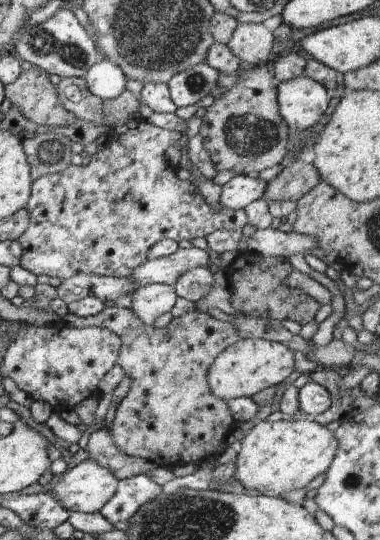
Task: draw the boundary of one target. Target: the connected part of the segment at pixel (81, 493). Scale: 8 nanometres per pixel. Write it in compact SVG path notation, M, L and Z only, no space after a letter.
M89 458L64 472L62 479L54 482L48 492L72 515L98 515L114 497L118 482L106 468Z

